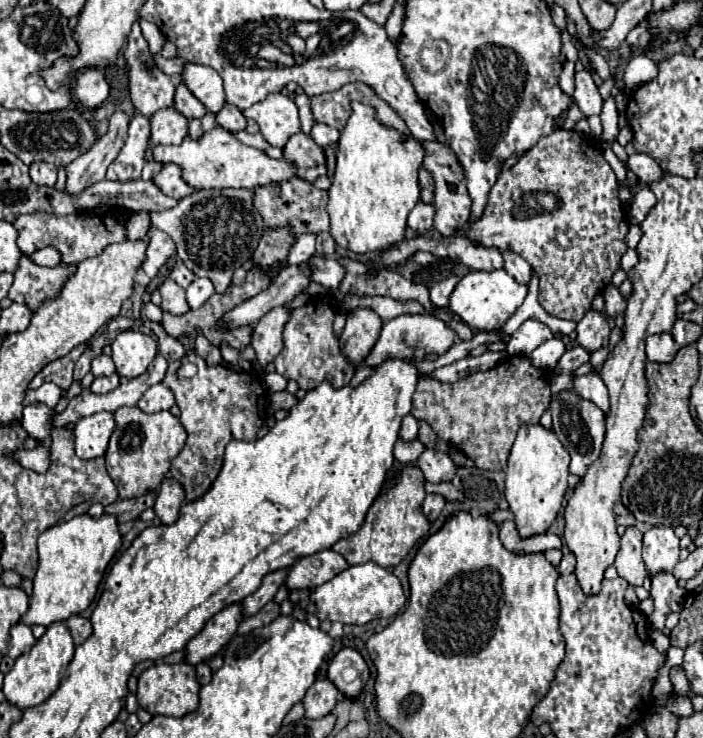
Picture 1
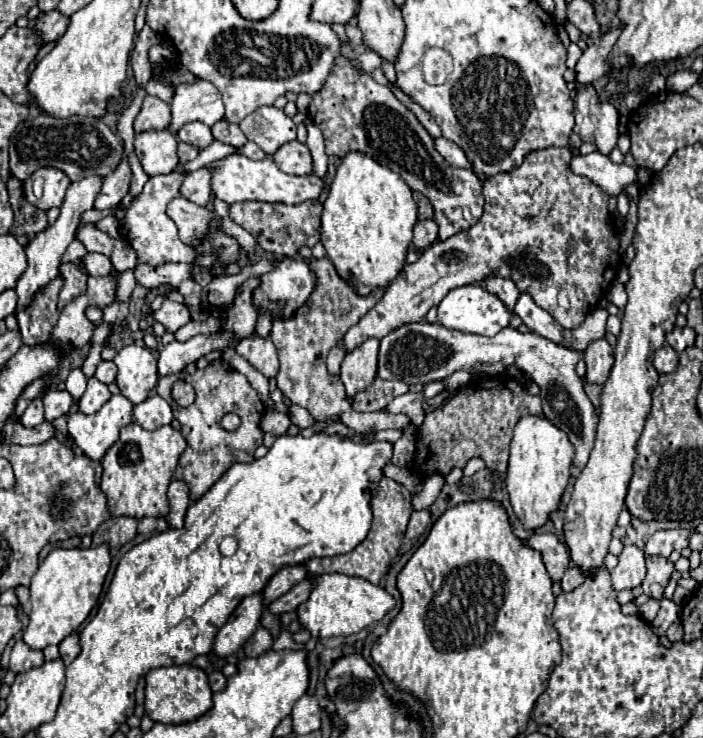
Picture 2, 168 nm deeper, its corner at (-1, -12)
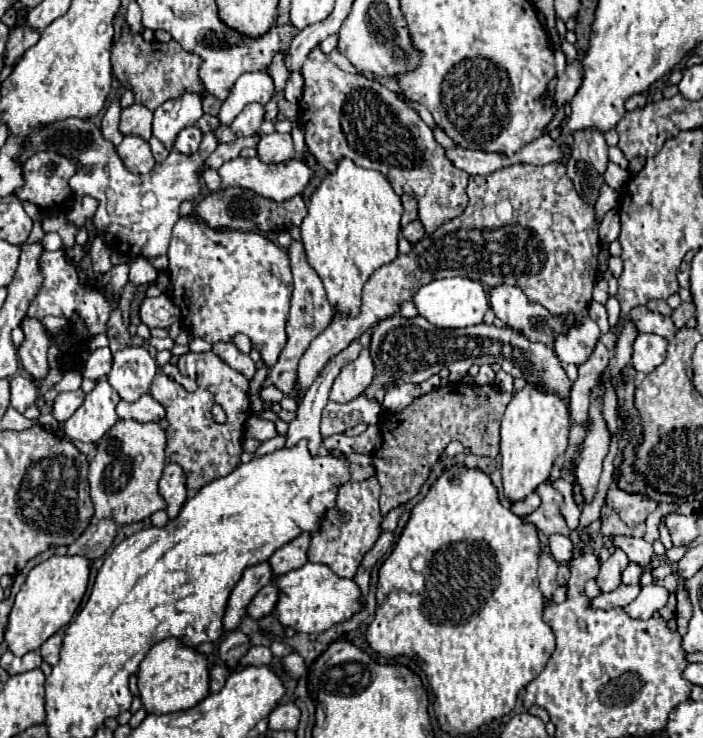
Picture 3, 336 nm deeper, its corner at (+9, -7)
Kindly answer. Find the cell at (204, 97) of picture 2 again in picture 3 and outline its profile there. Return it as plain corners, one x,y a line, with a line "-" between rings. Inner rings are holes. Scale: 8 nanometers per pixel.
186,91
182,97
170,99
154,111
152,135
160,139
166,149
172,149
172,139
178,135
178,131
194,125
202,115
202,93

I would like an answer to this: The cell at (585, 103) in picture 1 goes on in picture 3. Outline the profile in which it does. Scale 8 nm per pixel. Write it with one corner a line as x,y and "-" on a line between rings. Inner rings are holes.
594,129
576,131
572,143
572,157
566,163
568,177
586,203
596,203
598,189
604,183
602,173
608,163
608,145
604,135

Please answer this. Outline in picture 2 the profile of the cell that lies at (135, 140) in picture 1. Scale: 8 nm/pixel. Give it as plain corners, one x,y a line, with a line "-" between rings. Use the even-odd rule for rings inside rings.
124,158
116,172
112,172
112,176
108,176
108,180
104,180
96,200
94,200
94,208
98,210
110,210
114,208
128,192
130,188
130,178
132,178
132,172
130,172
130,166
128,166
128,160

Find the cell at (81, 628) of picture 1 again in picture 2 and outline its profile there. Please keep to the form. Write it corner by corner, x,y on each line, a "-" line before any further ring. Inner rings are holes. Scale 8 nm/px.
70,634
68,638
64,638
60,642
60,658
64,662
64,666
70,666
70,662
80,654
80,644
78,644
78,634

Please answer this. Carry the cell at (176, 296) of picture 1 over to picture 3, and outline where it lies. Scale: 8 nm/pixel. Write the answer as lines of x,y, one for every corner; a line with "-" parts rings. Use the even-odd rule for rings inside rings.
160,295
160,297
154,297
154,299
142,301
140,319
148,327
168,329
172,323
180,321
180,311
178,311
178,305
168,295

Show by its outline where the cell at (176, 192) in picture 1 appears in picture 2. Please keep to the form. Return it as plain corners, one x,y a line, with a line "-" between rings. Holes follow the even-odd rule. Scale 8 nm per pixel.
200,168
196,172
190,172
182,184
182,196
198,206
206,206
210,196
212,196
212,188
210,188
210,180
212,180
212,168

